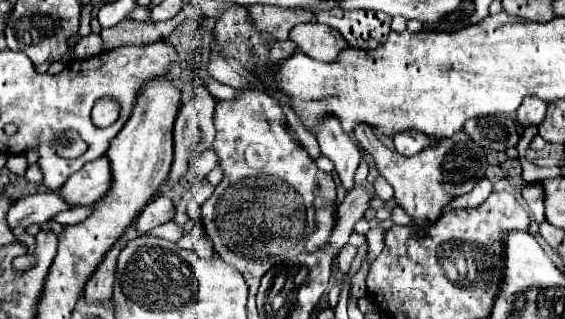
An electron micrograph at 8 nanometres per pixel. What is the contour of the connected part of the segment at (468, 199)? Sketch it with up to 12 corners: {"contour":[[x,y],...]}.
{"contour":[[481,179],[473,191],[451,207],[477,207],[489,197],[493,183]]}

